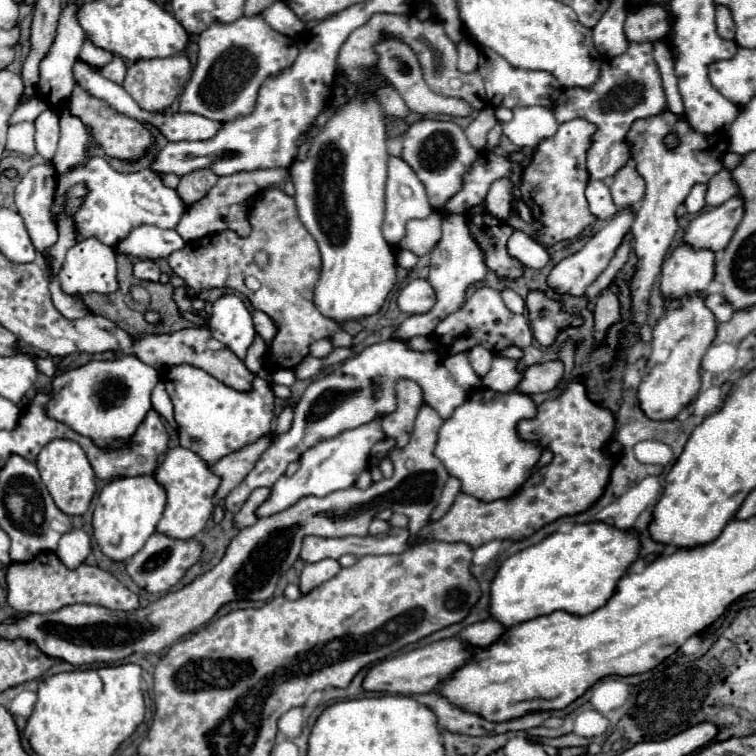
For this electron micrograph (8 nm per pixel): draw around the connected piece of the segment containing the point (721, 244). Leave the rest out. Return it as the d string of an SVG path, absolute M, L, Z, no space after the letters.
M732 197L726 203L698 215L692 219L688 229L684 231L684 245L692 249L710 249L710 251L722 251L728 241L732 239L738 223L744 215L744 203L742 197Z

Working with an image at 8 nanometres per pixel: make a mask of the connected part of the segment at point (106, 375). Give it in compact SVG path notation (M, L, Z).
M122 355L106 361L88 361L68 373L58 373L52 381L46 415L62 421L76 433L90 437L102 449L120 449L132 439L140 421L152 409L150 395L158 383L154 367L142 363L134 355Z

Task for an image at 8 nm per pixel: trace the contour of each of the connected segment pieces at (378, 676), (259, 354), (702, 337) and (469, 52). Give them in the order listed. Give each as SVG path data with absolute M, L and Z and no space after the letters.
M488 619L488 621L480 621L480 623L464 627L456 637L434 641L426 647L418 647L418 649L406 651L402 655L388 657L388 659L372 665L372 669L368 671L368 675L364 679L364 689L374 691L374 693L398 693L398 695L436 691L444 679L448 679L456 669L460 669L468 661L472 661L472 649L488 649L506 631L508 631L508 627L500 625L496 619Z
M256 335L254 343L252 343L252 347L248 349L248 355L246 355L246 359L244 359L246 367L248 367L252 373L258 373L258 371L260 371L264 353L266 353L266 343L264 343L264 339L262 339L260 335Z
M696 295L690 299L670 301L664 315L654 327L652 353L638 387L638 401L644 415L652 421L676 419L688 403L700 391L700 361L716 337L716 319L704 305L704 297Z
M462 39L460 45L458 45L458 53L460 53L460 59L458 59L458 69L462 73L472 73L478 65L478 49L472 41L468 39Z

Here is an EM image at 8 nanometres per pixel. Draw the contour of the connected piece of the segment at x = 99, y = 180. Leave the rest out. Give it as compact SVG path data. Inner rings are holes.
M90 157L86 165L58 175L56 201L52 203L52 217L56 221L64 213L66 193L76 183L84 183L88 189L82 205L72 215L74 229L76 229L76 241L96 237L104 245L114 247L138 223L152 223L160 229L174 229L178 225L182 213L186 211L186 205L182 203L178 193L174 189L168 189L152 169L142 169L138 173L118 173L102 157Z

